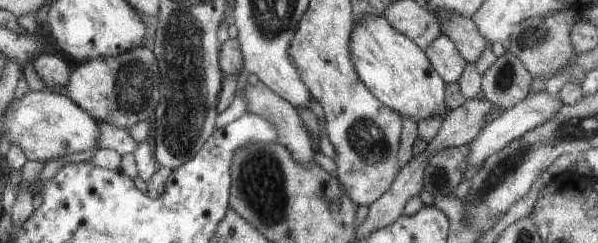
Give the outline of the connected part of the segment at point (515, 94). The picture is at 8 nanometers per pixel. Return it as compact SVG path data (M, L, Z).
M506 50L502 56L496 57L496 60L488 65L481 74L479 92L484 94L484 99L488 102L494 102L494 106L505 111L510 110L517 102L527 96L530 84L532 84L531 74L522 66L522 62L514 54L510 54Z

